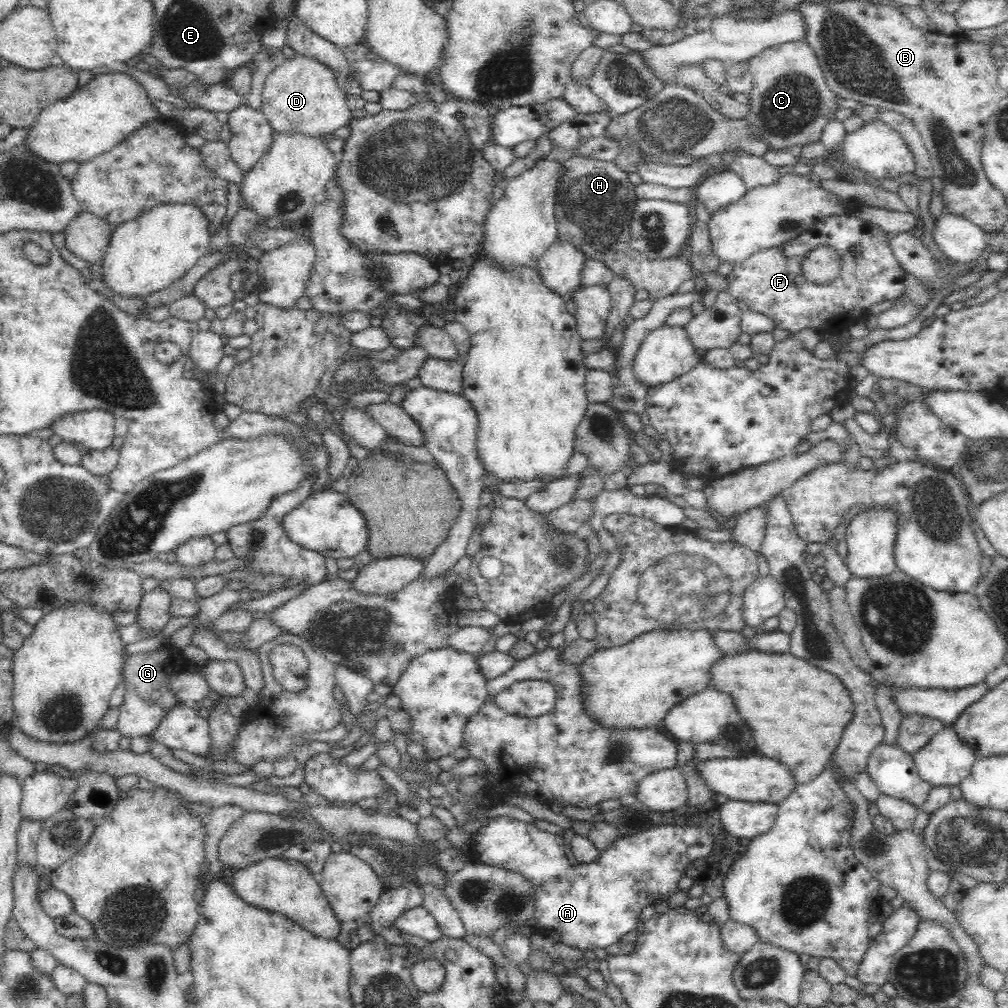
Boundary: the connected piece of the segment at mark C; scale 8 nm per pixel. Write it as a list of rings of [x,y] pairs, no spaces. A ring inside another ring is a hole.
[[[804,40],[770,46],[749,60],[749,68],[754,87],[747,93],[750,99],[750,103],[746,105],[749,112],[742,120],[750,126],[757,140],[762,140],[772,152],[790,150],[794,146],[804,146],[820,141],[822,128],[826,126],[830,118],[835,116],[838,106],[836,105],[837,95],[828,89],[812,47]]]

